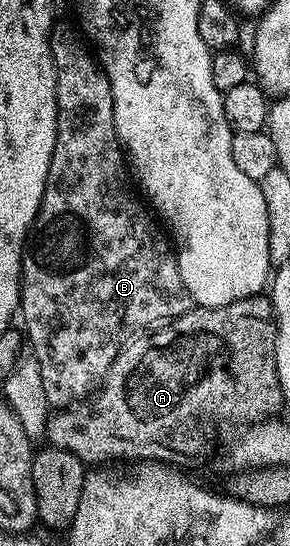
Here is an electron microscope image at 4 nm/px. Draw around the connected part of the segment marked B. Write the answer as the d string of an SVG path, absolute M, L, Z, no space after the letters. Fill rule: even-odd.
M58 24L55 25L52 31L54 67L58 69L58 79L56 80L58 135L56 136L56 148L52 156L48 180L46 181L46 191L42 197L42 207L38 210L36 225L29 235L28 245L25 247L22 256L20 322L22 318L23 324L21 323L21 325L24 327L25 337L28 339L29 345L30 342L34 345L32 356L40 364L44 396L51 408L73 406L75 402L81 402L89 398L91 394L95 393L96 387L105 378L110 370L110 365L116 360L116 356L122 351L122 347L126 345L128 340L133 339L139 332L146 332L159 324L169 322L171 318L179 318L181 314L186 314L192 308L192 299L184 280L180 276L178 255L171 239L164 233L163 227L156 221L155 215L144 205L143 199L141 197L138 197L139 199L134 198L133 192L130 191L131 179L128 177L128 166L124 161L124 147L119 142L118 133L116 132L112 88L106 71L102 69L99 59L95 55L94 58L90 55L91 47L88 45L87 39L77 29L75 30L70 26Z

